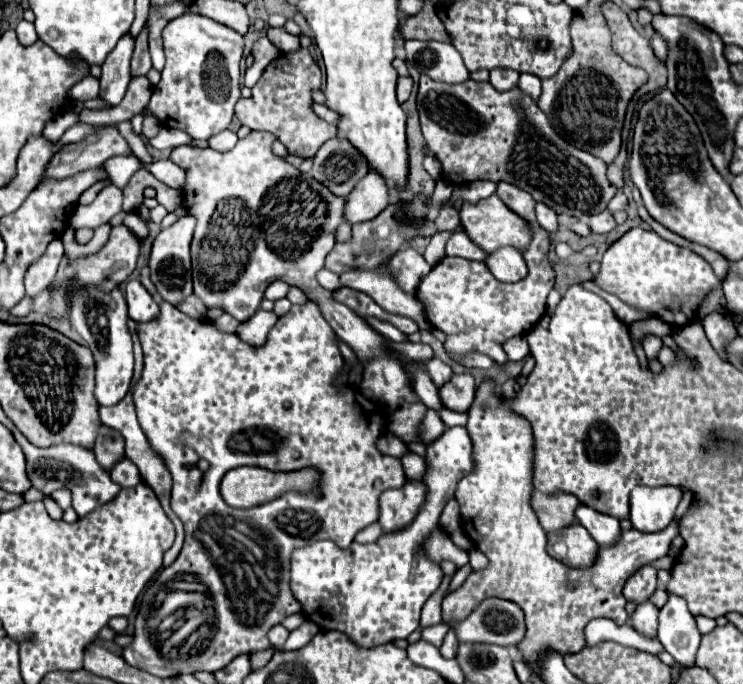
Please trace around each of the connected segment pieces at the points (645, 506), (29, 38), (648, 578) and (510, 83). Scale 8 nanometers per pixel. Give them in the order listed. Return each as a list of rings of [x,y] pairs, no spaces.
[[[638,486],[630,494],[630,522],[640,532],[664,530],[676,514],[684,496],[680,486],[646,488]]]
[[[22,20],[22,22],[18,24],[18,28],[16,28],[16,34],[18,34],[18,40],[20,40],[24,46],[28,46],[28,44],[34,44],[34,42],[38,40],[38,36],[36,36],[36,30],[34,30],[34,24],[32,24],[32,22],[28,22],[28,20]]]
[[[644,566],[624,586],[624,598],[636,604],[648,602],[654,592],[656,592],[656,568],[654,566]]]
[[[496,68],[490,72],[490,84],[500,90],[500,92],[506,92],[506,90],[514,90],[518,88],[518,72],[514,70],[504,70],[504,68]]]

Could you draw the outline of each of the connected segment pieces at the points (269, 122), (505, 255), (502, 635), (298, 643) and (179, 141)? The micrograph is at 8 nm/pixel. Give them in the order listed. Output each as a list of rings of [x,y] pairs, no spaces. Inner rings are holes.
[[[300,48],[298,52],[280,54],[260,76],[252,88],[250,98],[240,98],[236,102],[236,116],[250,130],[268,130],[280,138],[280,142],[290,150],[290,154],[312,158],[318,148],[338,134],[338,128],[324,122],[312,110],[312,94],[322,86],[322,72],[310,52]]]
[[[500,248],[492,252],[486,260],[486,266],[500,282],[520,282],[528,274],[526,260],[516,248]]]
[[[488,598],[466,620],[462,620],[458,624],[458,632],[454,632],[450,628],[450,632],[444,638],[444,644],[440,646],[440,654],[444,654],[446,659],[456,656],[456,650],[458,650],[456,636],[458,636],[458,640],[464,640],[464,642],[480,642],[480,644],[496,644],[496,646],[504,646],[504,648],[518,648],[518,644],[526,636],[524,612],[514,602],[506,602],[502,598]]]
[[[306,620],[302,626],[298,626],[296,630],[290,632],[290,638],[286,640],[284,648],[280,648],[280,650],[300,650],[300,648],[306,646],[318,632],[320,632],[320,628],[318,628],[316,624],[312,624],[312,622]]]
[[[162,128],[162,132],[150,140],[150,144],[158,150],[172,150],[176,146],[182,146],[182,144],[190,144],[194,138],[188,136],[186,132],[182,130],[172,130],[172,128]]]

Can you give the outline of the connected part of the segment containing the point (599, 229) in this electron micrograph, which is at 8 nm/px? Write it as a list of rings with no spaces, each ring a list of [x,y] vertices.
[[[604,210],[604,212],[600,212],[600,214],[594,214],[594,216],[590,218],[588,226],[590,226],[590,230],[596,232],[596,234],[606,234],[606,232],[614,230],[616,220],[614,220],[614,216],[612,216],[610,210]]]

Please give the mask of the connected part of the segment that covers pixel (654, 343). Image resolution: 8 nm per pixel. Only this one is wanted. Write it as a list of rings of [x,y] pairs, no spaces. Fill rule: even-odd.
[[[648,336],[648,338],[644,338],[642,348],[644,348],[648,360],[658,360],[658,352],[662,350],[662,342],[658,342],[654,336]]]

